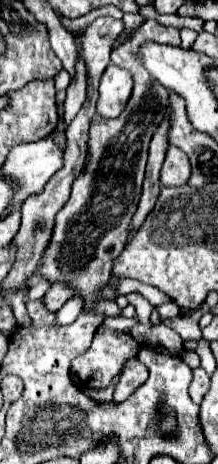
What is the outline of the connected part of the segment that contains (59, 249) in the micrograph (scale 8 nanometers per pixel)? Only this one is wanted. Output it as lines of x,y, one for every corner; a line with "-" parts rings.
144,20
130,42
112,50
112,62
134,74
134,92
130,96
128,108
118,118
92,118
92,142
90,156
86,162
86,172
74,182
70,200
56,214
56,226
52,238
44,250
38,266
38,276
50,284
62,282
72,288
74,296
84,298
84,310
104,314
108,300
100,296
104,290
114,260
120,256
130,230
130,216
138,206
142,192
144,168
148,158
148,144
158,126
168,112
168,90
156,80
150,80
142,66
134,60
134,48
138,44
154,40
160,44
180,44
180,30
172,26
162,26
156,20

